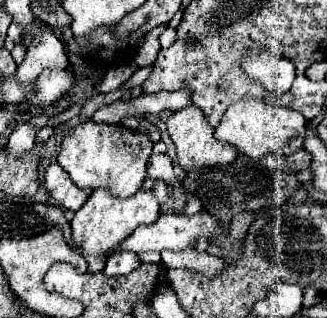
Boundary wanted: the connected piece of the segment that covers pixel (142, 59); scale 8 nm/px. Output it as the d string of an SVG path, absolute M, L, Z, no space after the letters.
M163 25L163 27L155 27L155 31L151 31L151 33L147 35L147 39L139 45L137 55L135 55L135 63L137 63L139 67L151 67L151 65L155 63L157 53L161 51L159 35L161 35L163 29L165 29L165 25Z

